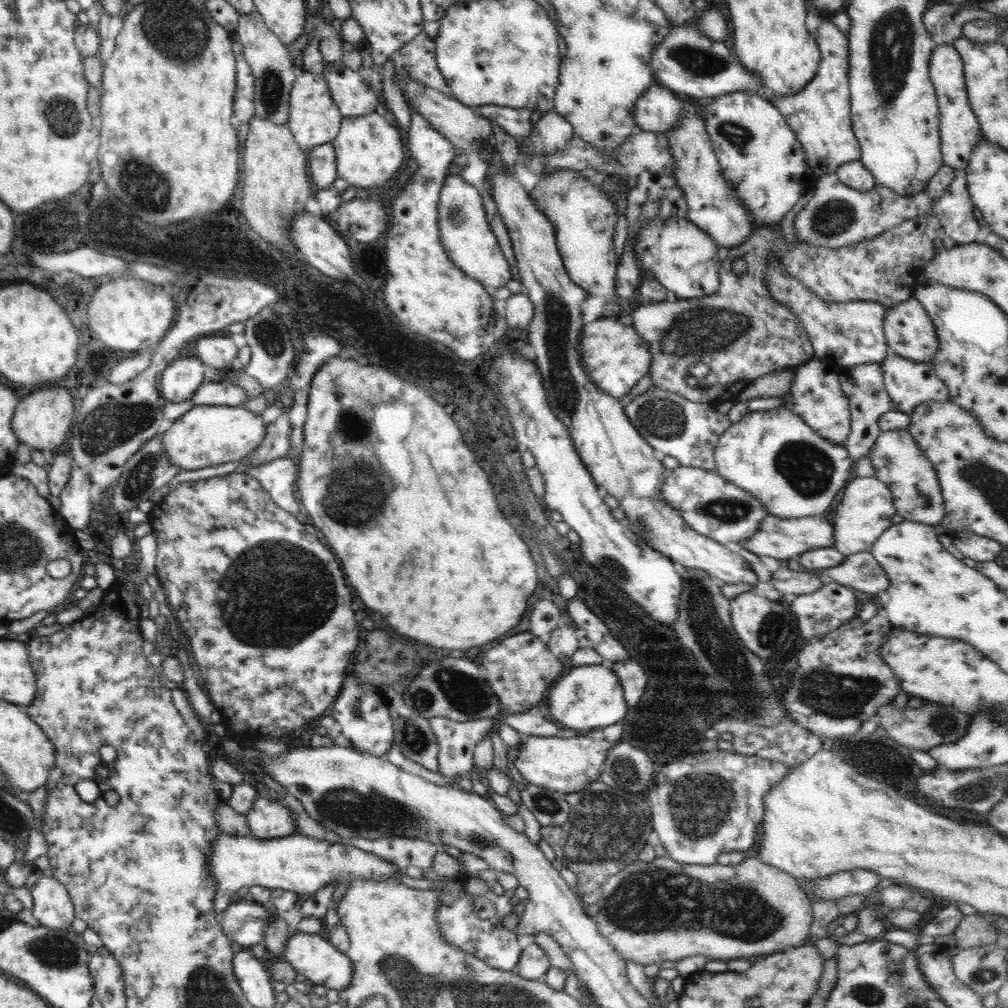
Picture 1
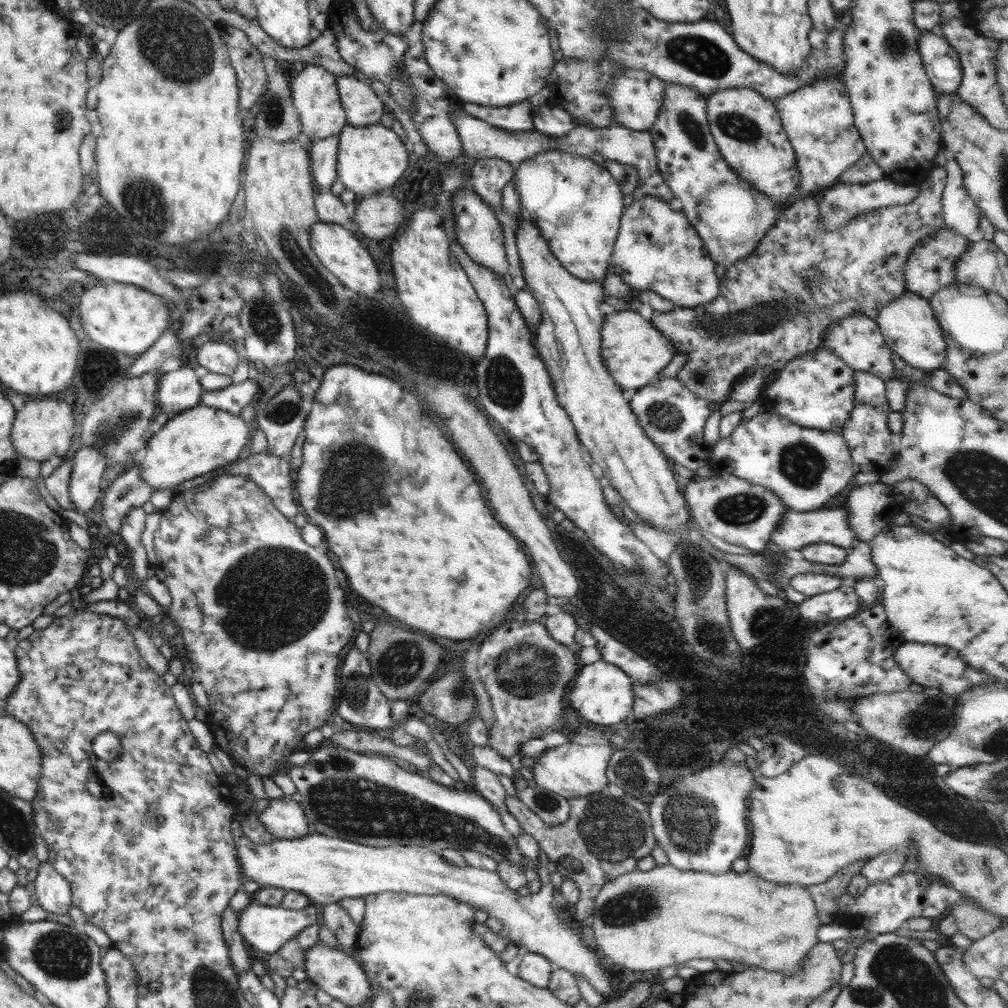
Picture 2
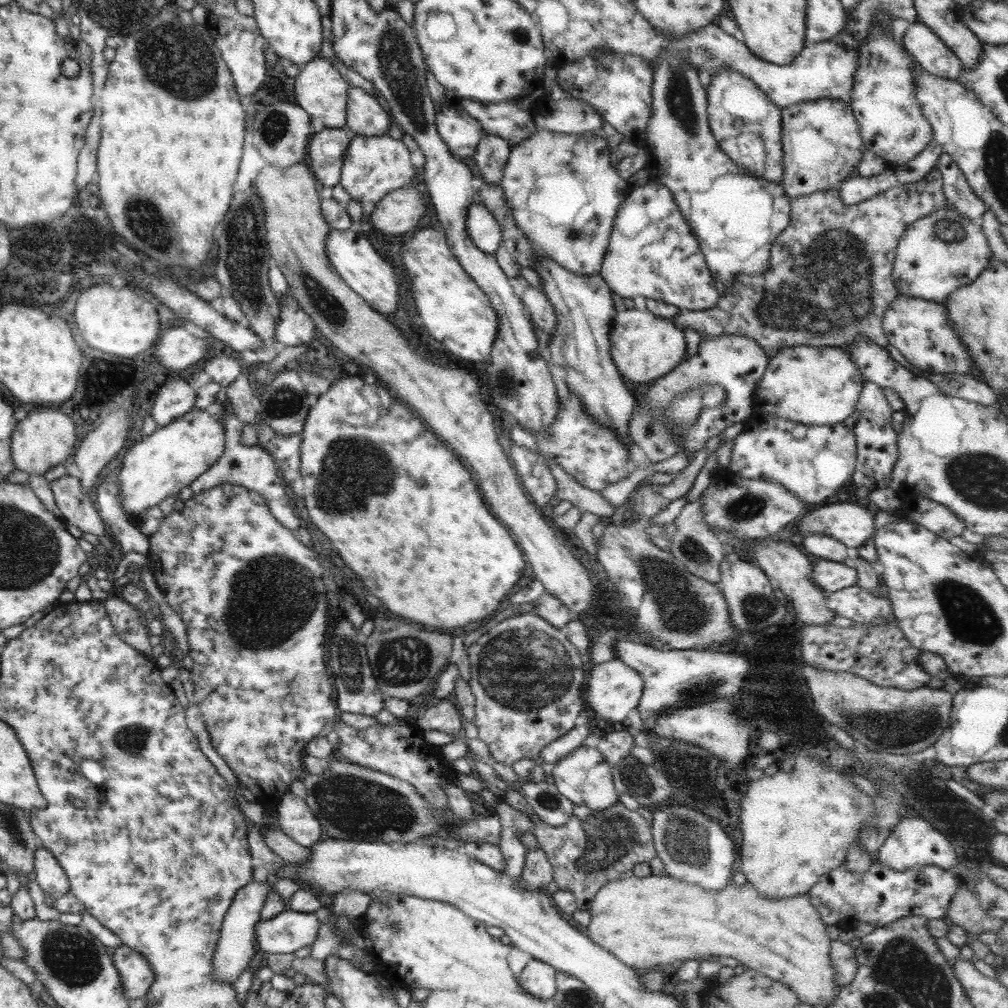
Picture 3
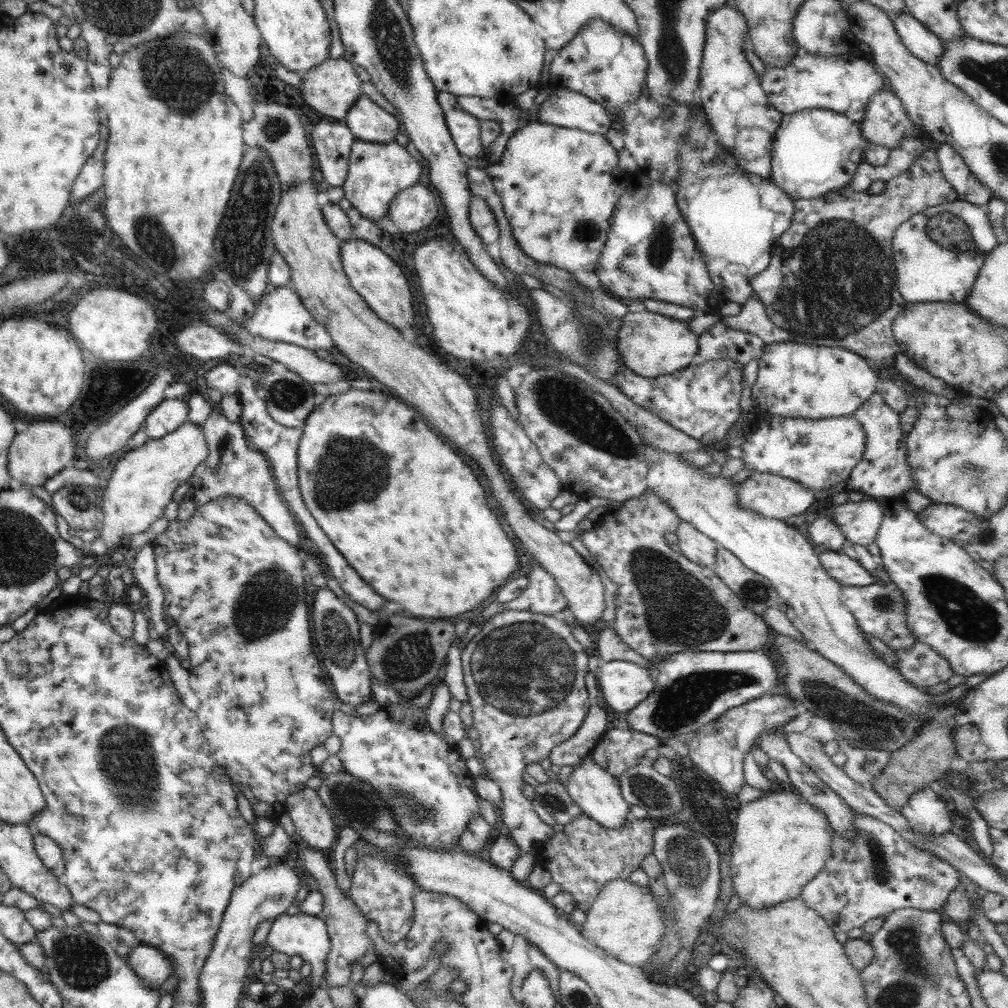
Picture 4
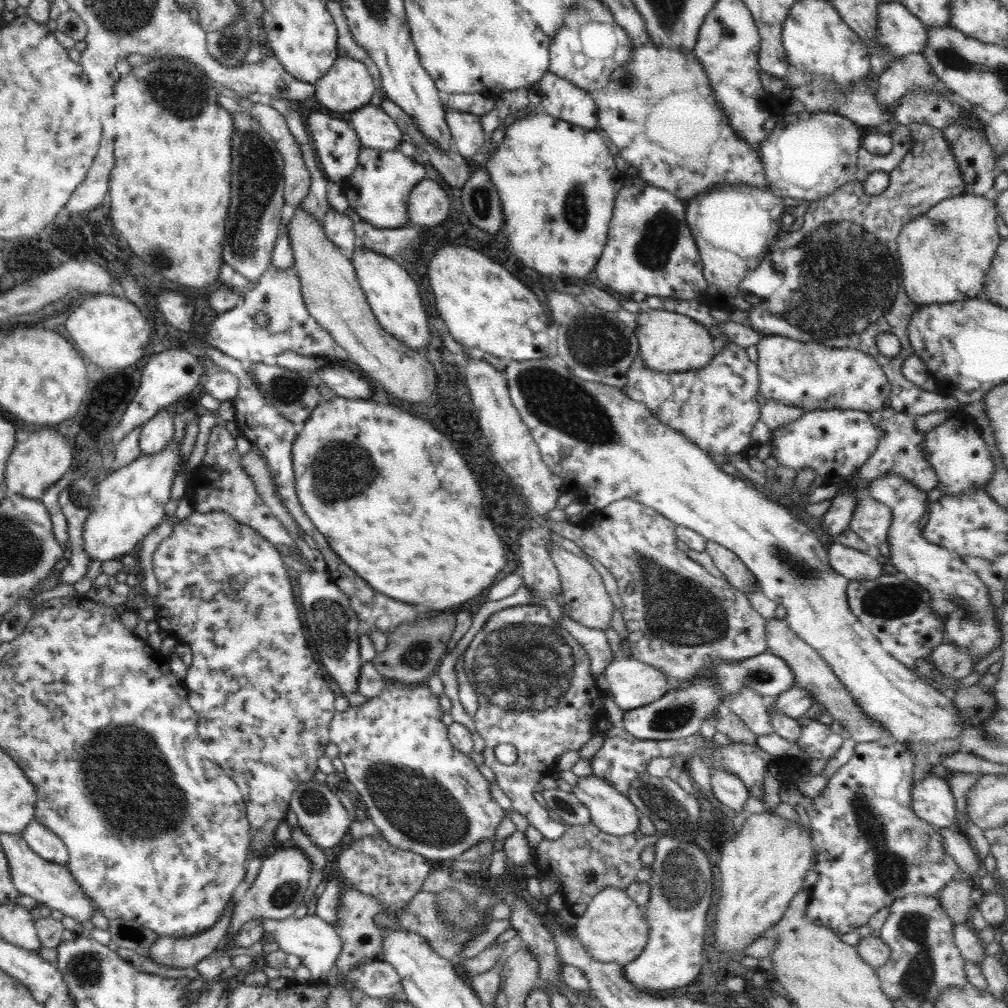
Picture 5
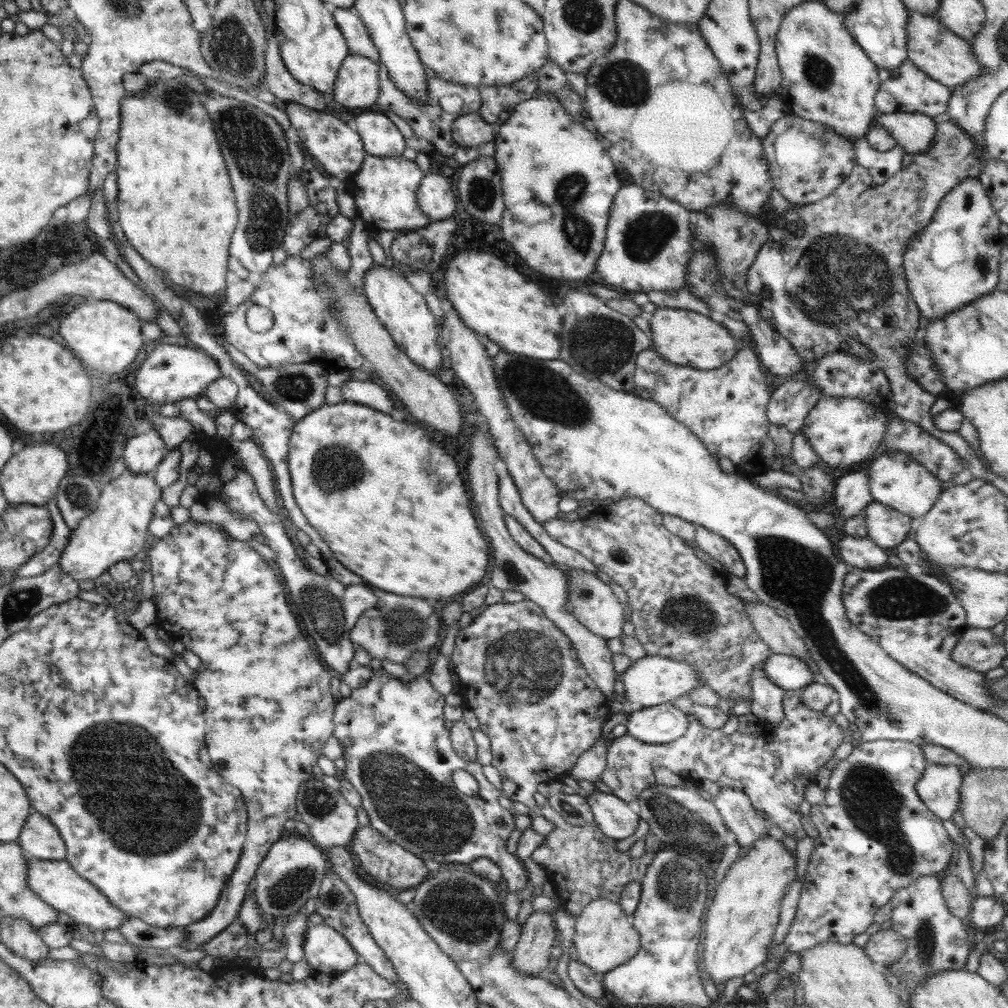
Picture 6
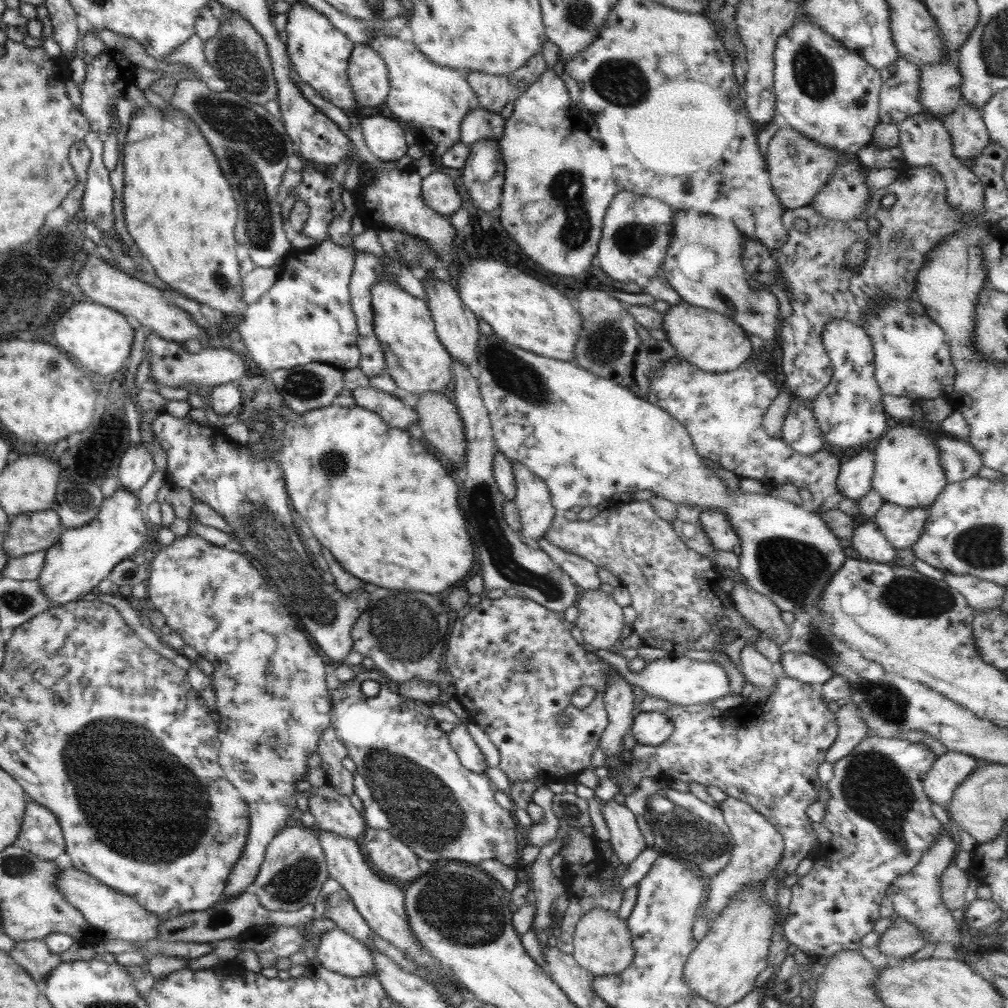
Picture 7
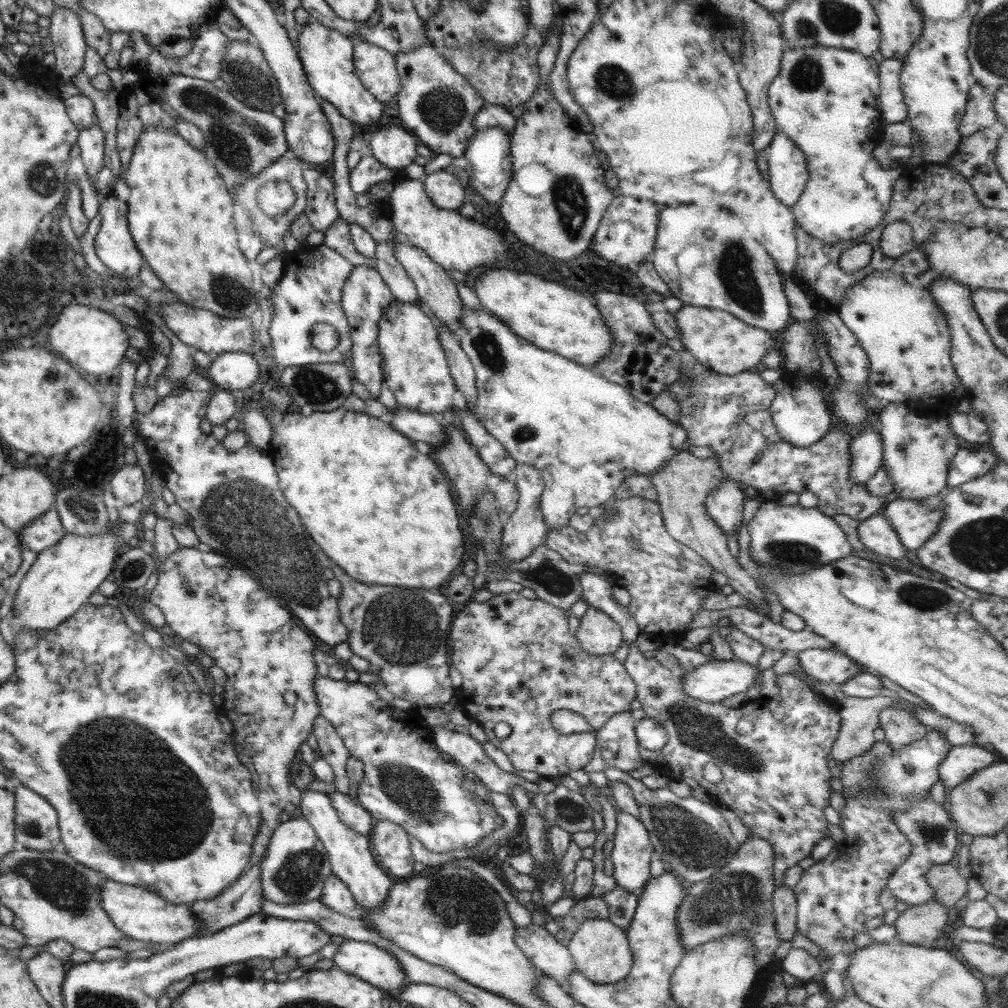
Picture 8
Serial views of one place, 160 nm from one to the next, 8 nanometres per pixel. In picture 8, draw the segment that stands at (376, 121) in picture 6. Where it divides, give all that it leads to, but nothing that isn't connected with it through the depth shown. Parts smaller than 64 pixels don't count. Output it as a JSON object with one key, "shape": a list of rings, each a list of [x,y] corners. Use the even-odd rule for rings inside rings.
{"shape":[[[382,125],[370,142],[373,158],[390,170],[405,169],[418,156],[416,140],[406,128]]]}

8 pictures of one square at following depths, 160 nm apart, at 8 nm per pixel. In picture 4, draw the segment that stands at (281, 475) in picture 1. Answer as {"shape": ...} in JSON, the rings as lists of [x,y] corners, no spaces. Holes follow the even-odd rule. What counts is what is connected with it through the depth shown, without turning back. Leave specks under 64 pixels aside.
{"shape":[[[213,409],[202,427],[202,432],[208,445],[208,456],[202,464],[196,466],[190,478],[190,483],[195,487],[192,490],[192,500],[204,504],[224,495],[247,500],[280,538],[296,546],[300,542],[300,534],[296,527],[298,522],[280,496],[265,456],[246,445],[240,422],[232,422],[224,414]]]}

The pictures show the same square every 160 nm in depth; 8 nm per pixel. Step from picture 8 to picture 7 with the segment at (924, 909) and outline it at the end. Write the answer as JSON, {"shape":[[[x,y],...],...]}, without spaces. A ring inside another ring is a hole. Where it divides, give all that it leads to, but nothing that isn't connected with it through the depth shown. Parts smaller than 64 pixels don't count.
{"shape":[[[898,918],[885,933],[880,935],[876,946],[880,952],[898,960],[918,952],[920,948],[926,946],[926,943],[928,942],[921,930],[918,930],[907,920]]]}

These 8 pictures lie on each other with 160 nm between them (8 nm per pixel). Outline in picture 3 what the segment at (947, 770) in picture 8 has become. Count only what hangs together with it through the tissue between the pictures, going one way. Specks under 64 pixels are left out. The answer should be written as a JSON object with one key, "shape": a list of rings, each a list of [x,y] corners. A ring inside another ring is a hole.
{"shape":[[[907,814],[892,828],[890,835],[879,848],[875,858],[896,871],[904,871],[917,864],[938,866],[944,870],[950,870],[958,864],[950,841],[944,838],[944,835],[940,834],[938,830],[934,830],[934,827],[922,816],[912,816],[912,814]]]}

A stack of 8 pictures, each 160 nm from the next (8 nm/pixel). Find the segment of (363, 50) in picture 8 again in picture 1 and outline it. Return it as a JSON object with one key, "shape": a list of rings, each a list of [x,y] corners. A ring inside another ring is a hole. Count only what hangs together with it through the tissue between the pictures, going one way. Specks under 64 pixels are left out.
{"shape":[[[310,71],[297,73],[289,98],[289,119],[287,125],[294,141],[302,152],[308,153],[316,146],[332,143],[340,130],[342,113],[332,100],[328,83],[323,73],[313,74]]]}

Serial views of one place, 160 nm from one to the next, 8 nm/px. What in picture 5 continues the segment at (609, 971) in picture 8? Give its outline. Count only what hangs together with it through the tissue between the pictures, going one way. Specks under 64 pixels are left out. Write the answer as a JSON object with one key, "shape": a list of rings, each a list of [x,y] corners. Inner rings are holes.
{"shape":[[[616,887],[602,889],[592,898],[584,914],[579,915],[574,926],[575,938],[592,958],[600,962],[615,962],[620,966],[632,962],[644,950],[649,937],[644,911],[622,891]]]}

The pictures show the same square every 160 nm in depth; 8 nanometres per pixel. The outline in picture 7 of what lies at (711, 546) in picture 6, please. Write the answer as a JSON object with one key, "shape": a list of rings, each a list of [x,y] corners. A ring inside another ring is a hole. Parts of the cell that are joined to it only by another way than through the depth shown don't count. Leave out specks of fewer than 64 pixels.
{"shape":[[[707,508],[700,513],[699,519],[703,531],[716,549],[734,552],[736,556],[740,556],[740,538],[738,538],[727,516],[721,510]]]}

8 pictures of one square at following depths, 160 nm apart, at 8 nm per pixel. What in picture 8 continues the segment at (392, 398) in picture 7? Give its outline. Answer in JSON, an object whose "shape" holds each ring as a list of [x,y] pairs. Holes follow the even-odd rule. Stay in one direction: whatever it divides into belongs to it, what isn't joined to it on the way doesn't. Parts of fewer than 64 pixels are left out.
{"shape":[[[399,405],[392,412],[394,415],[393,429],[408,437],[413,442],[420,440],[430,445],[432,450],[445,443],[447,436],[443,432],[444,426],[440,414],[422,414]]]}

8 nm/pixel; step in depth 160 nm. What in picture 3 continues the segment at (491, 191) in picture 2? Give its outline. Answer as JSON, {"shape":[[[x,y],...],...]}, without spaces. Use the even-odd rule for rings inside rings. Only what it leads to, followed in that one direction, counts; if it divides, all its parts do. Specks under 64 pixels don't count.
{"shape":[[[485,133],[478,144],[474,160],[484,182],[500,184],[504,165],[508,161],[511,150],[510,144],[500,136]]]}

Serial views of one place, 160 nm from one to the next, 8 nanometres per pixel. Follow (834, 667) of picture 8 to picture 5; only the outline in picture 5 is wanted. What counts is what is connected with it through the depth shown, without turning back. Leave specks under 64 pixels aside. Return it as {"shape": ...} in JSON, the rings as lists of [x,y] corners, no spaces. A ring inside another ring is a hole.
{"shape":[[[769,652],[758,654],[754,658],[748,658],[744,662],[716,662],[716,666],[713,668],[712,674],[708,678],[694,678],[692,684],[682,683],[682,688],[676,692],[676,690],[670,689],[670,692],[664,694],[663,698],[658,698],[656,702],[648,703],[644,706],[639,706],[637,709],[627,710],[623,713],[622,726],[630,733],[640,740],[649,741],[673,741],[683,739],[686,737],[694,736],[701,732],[702,723],[712,716],[717,710],[722,709],[720,699],[722,695],[726,693],[740,693],[742,687],[748,687],[760,695],[762,698],[771,699],[776,698],[790,690],[796,685],[794,681],[794,673],[792,669],[782,661],[782,659],[776,657]]]}

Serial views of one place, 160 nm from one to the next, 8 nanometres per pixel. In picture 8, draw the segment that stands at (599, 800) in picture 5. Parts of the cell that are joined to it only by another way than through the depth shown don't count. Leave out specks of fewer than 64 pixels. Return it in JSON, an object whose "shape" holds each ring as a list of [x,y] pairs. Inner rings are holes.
{"shape":[[[617,809],[616,813],[617,827],[614,833],[613,849],[611,850],[610,860],[614,864],[613,877],[617,880],[617,884],[623,886],[630,894],[640,896],[641,888],[652,877],[650,875],[650,861],[657,857],[653,849],[647,827],[640,822],[638,817],[634,817],[629,813],[625,813]]]}

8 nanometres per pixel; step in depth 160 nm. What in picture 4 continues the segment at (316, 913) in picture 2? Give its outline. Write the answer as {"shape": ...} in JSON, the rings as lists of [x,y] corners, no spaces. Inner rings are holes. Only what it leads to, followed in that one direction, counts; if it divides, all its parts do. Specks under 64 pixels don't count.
{"shape":[[[302,912],[294,915],[281,914],[272,921],[271,929],[265,941],[268,944],[268,952],[281,952],[288,956],[300,956],[302,961],[310,963],[311,974],[315,980],[312,987],[310,987],[311,989],[327,988],[327,956],[331,942],[324,919]]]}

